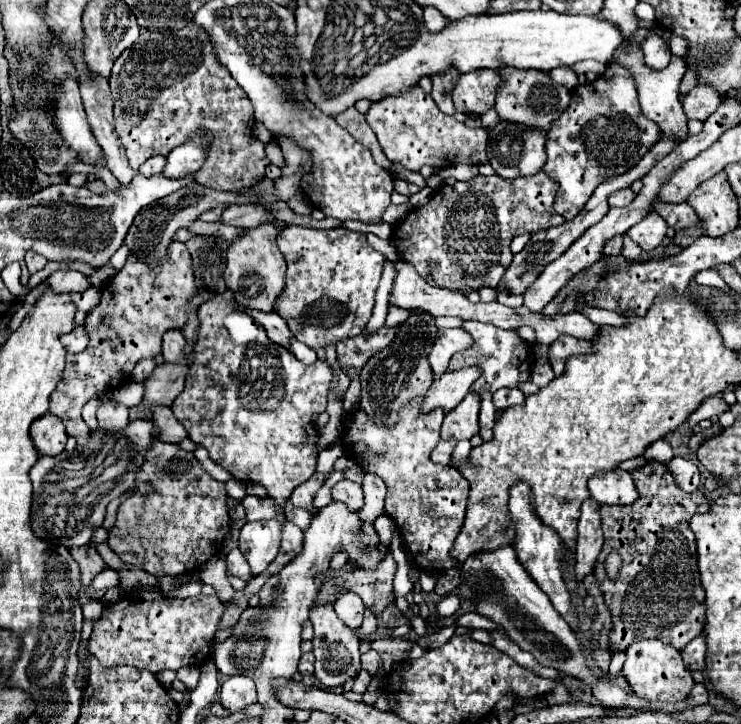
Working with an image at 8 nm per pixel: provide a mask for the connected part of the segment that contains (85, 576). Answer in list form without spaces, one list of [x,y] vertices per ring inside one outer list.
[[[87,544],[87,546],[83,546],[83,548],[71,550],[71,554],[73,554],[75,562],[77,562],[79,568],[81,568],[81,594],[79,594],[77,600],[79,600],[81,606],[83,606],[85,602],[93,600],[93,596],[89,596],[89,594],[85,592],[87,586],[91,584],[91,580],[93,580],[99,572],[103,572],[103,570],[107,568],[107,564],[105,564],[103,558],[97,554],[97,550],[95,550],[93,544]]]

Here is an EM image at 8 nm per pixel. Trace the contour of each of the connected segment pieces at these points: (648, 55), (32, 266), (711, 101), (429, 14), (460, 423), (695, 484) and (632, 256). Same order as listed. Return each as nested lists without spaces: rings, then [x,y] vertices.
[[[649,34],[649,38],[645,38],[645,42],[641,44],[643,52],[645,52],[645,62],[651,68],[665,68],[669,64],[671,52],[667,48],[667,44],[657,36],[657,34]]]
[[[29,250],[29,252],[25,254],[25,262],[27,262],[27,268],[29,268],[31,274],[37,272],[37,270],[43,270],[45,264],[47,264],[47,260],[41,258],[41,254],[37,254],[37,252],[33,252],[33,250]]]
[[[697,84],[683,100],[683,110],[687,114],[687,118],[695,118],[695,120],[707,120],[717,106],[721,104],[721,96],[713,90],[713,86],[707,84]]]
[[[425,6],[423,8],[423,18],[425,18],[425,26],[429,28],[429,32],[441,32],[447,26],[447,18],[433,6]]]
[[[469,392],[453,412],[445,414],[445,420],[441,426],[441,438],[469,440],[477,432],[479,432],[479,396]]]
[[[673,458],[667,466],[669,466],[669,472],[673,474],[677,486],[681,486],[681,490],[695,492],[699,488],[699,470],[691,460]]]
[[[625,234],[623,236],[623,240],[625,240],[625,246],[623,246],[623,256],[627,258],[627,260],[639,260],[639,258],[643,258],[643,250]]]

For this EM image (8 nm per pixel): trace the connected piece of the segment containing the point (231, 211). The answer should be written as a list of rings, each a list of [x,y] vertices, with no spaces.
[[[243,204],[243,206],[225,208],[221,222],[239,228],[257,228],[263,222],[275,222],[275,218],[261,204]]]

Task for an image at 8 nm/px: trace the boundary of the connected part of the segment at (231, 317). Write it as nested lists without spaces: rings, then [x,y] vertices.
[[[227,290],[225,294],[217,294],[209,302],[201,304],[199,320],[201,330],[191,354],[193,366],[189,368],[185,390],[175,398],[171,408],[175,418],[185,426],[189,438],[195,444],[207,448],[211,460],[215,460],[241,482],[255,482],[265,486],[269,490],[269,496],[277,502],[279,514],[273,520],[247,522],[241,530],[239,550],[247,558],[253,576],[257,576],[275,560],[279,552],[281,524],[285,520],[285,500],[315,472],[319,434],[313,416],[325,412],[327,408],[327,390],[333,374],[327,362],[317,360],[315,364],[305,366],[289,350],[277,346],[275,342],[269,342],[265,330],[261,330],[261,326],[257,326],[257,322],[253,322],[253,318],[239,308],[231,290]]]

